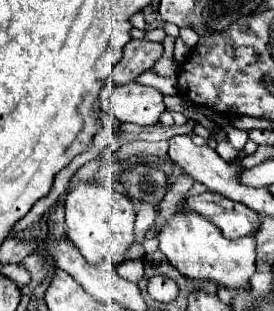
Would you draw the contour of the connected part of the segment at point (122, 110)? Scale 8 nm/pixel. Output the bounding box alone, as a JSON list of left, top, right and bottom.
[110,83,166,125]

